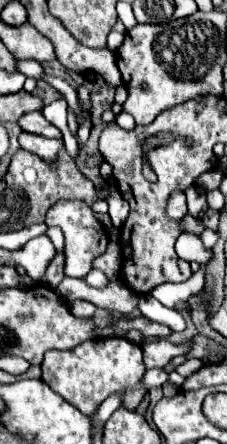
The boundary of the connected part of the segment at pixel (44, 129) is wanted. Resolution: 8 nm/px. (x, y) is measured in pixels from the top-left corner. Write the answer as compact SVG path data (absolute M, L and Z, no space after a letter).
M29 112L29 114L23 114L17 122L21 126L23 132L31 132L31 134L39 134L39 136L45 136L45 138L61 138L61 132L49 124L41 112Z

